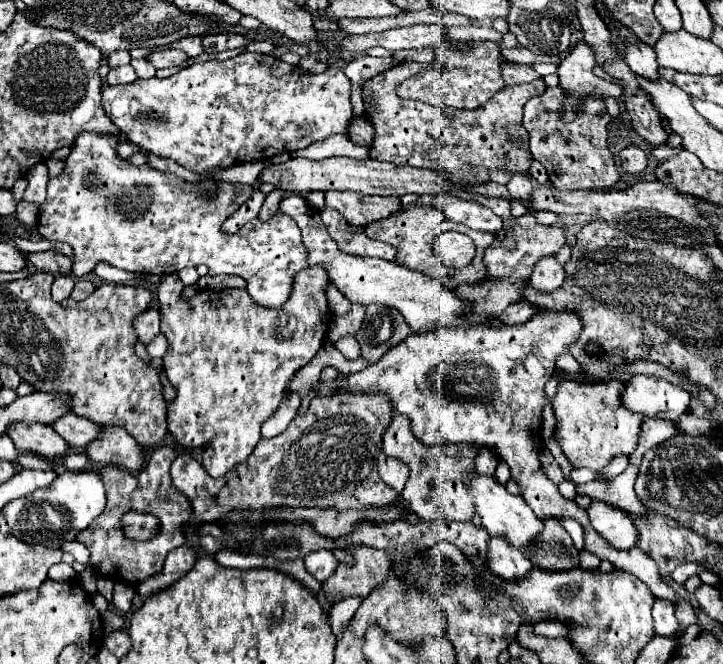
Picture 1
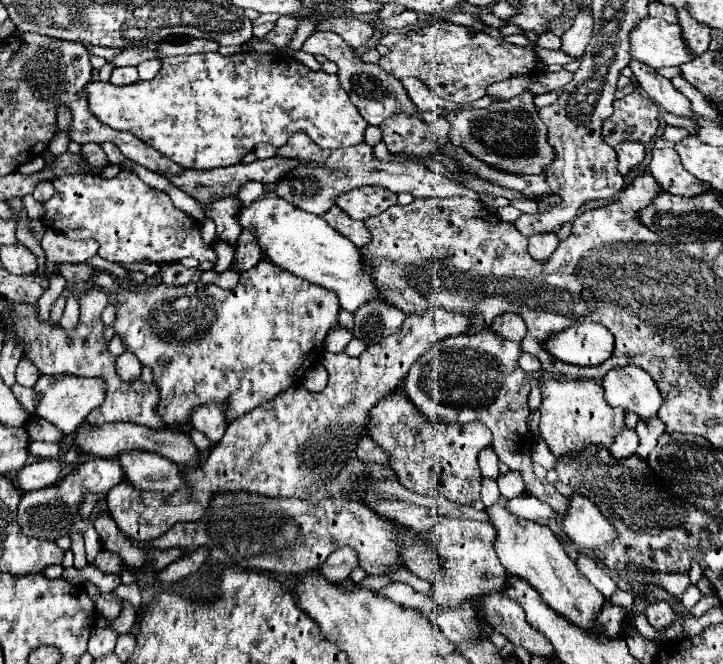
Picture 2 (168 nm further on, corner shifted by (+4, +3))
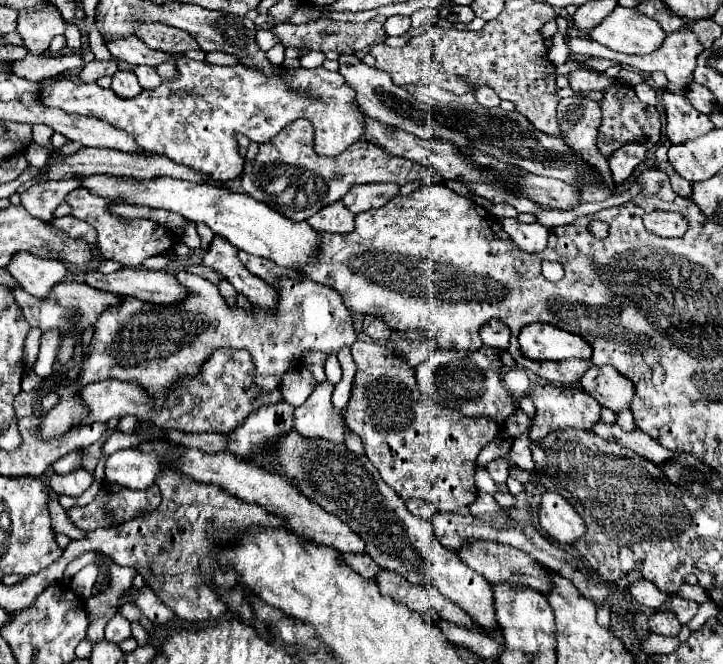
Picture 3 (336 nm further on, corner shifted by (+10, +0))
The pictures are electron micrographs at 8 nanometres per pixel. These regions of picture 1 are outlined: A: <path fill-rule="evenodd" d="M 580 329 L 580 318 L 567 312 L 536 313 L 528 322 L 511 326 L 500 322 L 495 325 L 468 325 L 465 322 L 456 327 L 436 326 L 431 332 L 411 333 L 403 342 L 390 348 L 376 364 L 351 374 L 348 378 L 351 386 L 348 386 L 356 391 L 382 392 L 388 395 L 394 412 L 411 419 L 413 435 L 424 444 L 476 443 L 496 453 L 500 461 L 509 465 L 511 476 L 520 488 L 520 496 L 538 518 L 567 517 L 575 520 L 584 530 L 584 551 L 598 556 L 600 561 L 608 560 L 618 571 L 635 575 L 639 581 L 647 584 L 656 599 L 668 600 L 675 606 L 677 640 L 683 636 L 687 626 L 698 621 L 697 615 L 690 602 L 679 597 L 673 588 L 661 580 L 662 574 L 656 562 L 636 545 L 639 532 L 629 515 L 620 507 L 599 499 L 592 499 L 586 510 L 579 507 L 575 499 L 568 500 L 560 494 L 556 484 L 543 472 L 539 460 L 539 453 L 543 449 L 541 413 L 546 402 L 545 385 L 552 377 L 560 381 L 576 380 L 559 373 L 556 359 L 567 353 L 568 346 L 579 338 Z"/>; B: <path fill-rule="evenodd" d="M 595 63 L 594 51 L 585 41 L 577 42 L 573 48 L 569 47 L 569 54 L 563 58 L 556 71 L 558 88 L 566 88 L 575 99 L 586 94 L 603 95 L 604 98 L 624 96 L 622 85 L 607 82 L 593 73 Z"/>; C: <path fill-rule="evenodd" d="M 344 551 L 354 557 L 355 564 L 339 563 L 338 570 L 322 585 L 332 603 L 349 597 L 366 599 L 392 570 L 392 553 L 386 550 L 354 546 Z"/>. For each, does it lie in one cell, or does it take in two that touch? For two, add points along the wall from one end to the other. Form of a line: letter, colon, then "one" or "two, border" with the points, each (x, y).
A: two, border (586, 510), (587, 521), (591, 527), (611, 546), (616, 549), (628, 549), (635, 544)
B: one
C: one

